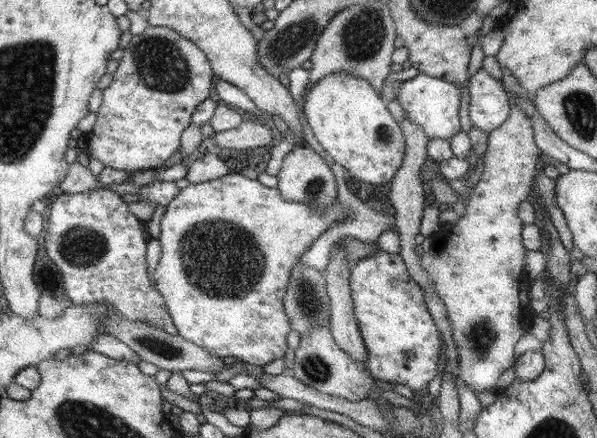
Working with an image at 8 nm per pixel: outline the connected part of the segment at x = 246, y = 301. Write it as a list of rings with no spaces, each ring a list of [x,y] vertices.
[[[239,171],[231,172],[227,176],[222,176],[217,180],[202,182],[201,184],[190,184],[187,188],[180,190],[178,196],[166,205],[166,212],[160,222],[160,244],[161,254],[159,263],[153,274],[154,282],[158,293],[162,295],[166,303],[167,311],[172,319],[173,326],[176,327],[177,334],[184,340],[193,342],[200,348],[205,348],[210,354],[224,358],[224,356],[234,356],[242,362],[250,364],[254,369],[261,369],[265,364],[284,357],[288,352],[288,334],[290,334],[290,319],[287,317],[286,308],[284,307],[284,292],[288,288],[288,279],[292,267],[298,262],[298,258],[310,248],[314,240],[320,238],[334,222],[346,220],[346,209],[336,203],[336,205],[327,206],[326,209],[312,209],[311,206],[304,203],[290,202],[280,195],[278,188],[266,188],[258,180],[250,180],[242,176]]]

